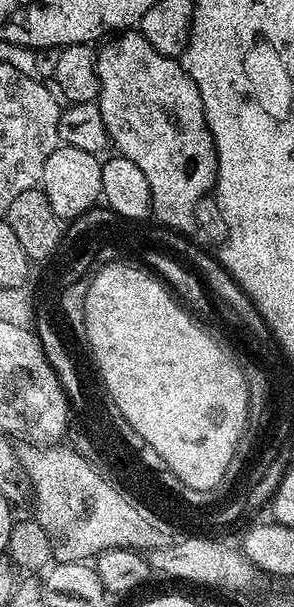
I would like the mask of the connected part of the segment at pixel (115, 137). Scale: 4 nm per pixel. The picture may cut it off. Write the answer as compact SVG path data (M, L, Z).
M126 30L105 43L100 45L101 52L99 48L96 53L99 87L95 103L112 147L120 155L131 158L131 162L143 170L147 186L151 186L152 215L156 223L184 234L192 233L196 203L210 195L217 183L217 151L205 121L203 98L193 79L186 74L180 59L159 54L159 50L155 50L155 46L151 46L140 31Z

